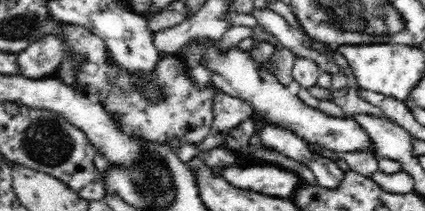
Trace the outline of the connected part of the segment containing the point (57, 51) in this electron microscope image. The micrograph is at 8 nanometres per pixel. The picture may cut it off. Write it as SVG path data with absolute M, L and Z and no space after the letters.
M47 35L23 51L17 52L18 71L28 79L54 77L67 53L66 41L58 35Z

